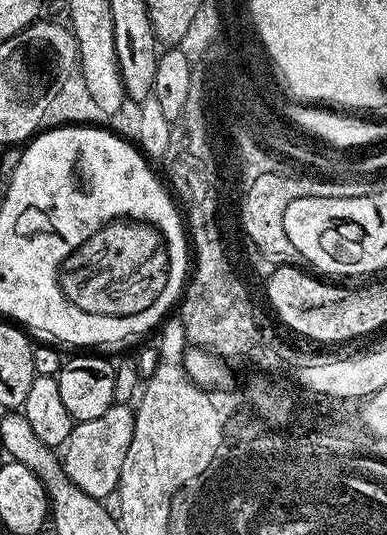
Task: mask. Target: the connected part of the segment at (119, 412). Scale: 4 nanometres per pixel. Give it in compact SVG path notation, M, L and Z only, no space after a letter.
M112 403L101 417L93 417L93 421L84 423L76 422L75 427L71 430L71 436L66 441L61 451L63 468L65 473L73 481L73 485L80 487L89 497L103 501L108 497L114 496L119 486L121 477L121 465L125 465L125 453L129 453L129 441L133 441L133 429L135 428L135 412L128 404Z

